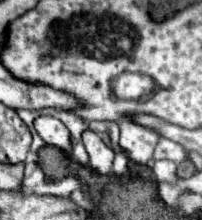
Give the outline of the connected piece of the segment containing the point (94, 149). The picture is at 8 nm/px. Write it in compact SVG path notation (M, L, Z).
M84 130L82 132L82 144L86 146L86 152L90 156L90 166L98 174L110 174L112 172L112 160L114 160L114 150L102 142L102 138L94 130Z

